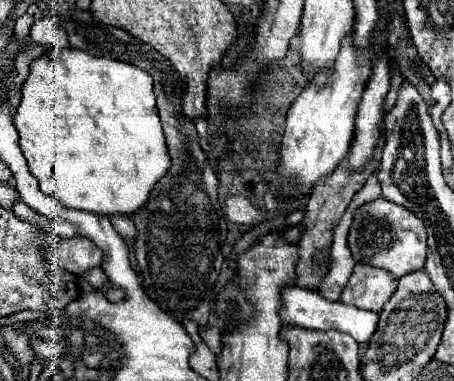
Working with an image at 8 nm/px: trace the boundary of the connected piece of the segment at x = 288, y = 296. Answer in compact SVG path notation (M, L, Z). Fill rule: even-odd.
M290 286L284 290L284 308L282 308L282 324L296 324L300 328L310 328L310 330L330 330L336 328L340 332L350 334L354 340L360 344L366 344L370 336L376 332L378 326L378 312L362 310L356 306L346 306L342 302L328 302L320 292L316 290L306 290L298 286Z

